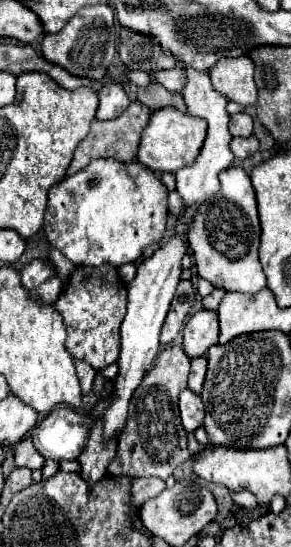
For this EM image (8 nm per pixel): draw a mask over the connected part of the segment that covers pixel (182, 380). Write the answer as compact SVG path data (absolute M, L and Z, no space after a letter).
M177 344L165 348L155 358L153 368L131 396L129 416L119 436L117 454L107 468L109 474L131 474L133 478L157 476L165 480L191 456L187 450L187 430L183 430L179 418L179 394L187 388L189 362L189 356Z

